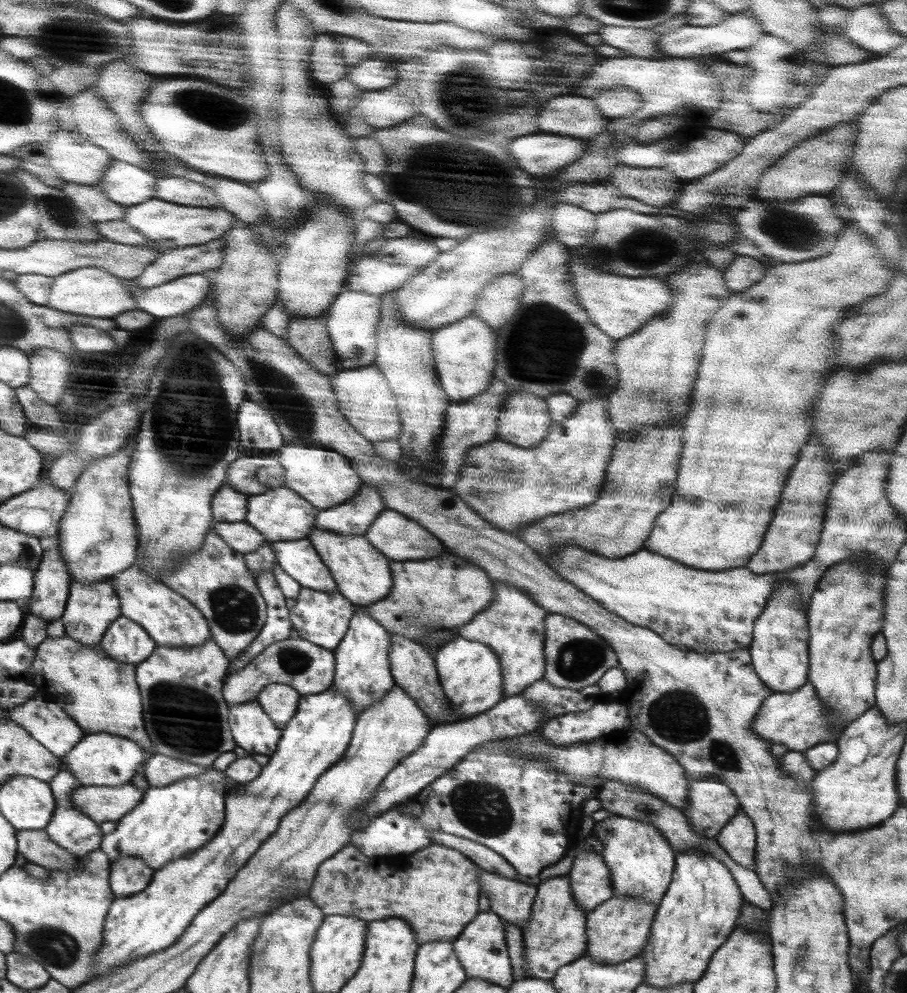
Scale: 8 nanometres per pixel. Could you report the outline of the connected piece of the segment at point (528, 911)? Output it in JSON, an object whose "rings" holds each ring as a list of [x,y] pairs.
{"rings":[[[481,870],[478,880],[482,882],[482,892],[488,894],[492,912],[522,930],[533,914],[533,904],[537,897],[537,887],[527,882],[510,880],[494,872]]]}

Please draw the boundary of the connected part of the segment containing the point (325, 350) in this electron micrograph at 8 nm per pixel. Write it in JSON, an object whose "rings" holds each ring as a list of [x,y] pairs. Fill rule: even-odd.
{"rings":[[[291,317],[287,340],[315,369],[332,378],[340,370],[324,317]]]}

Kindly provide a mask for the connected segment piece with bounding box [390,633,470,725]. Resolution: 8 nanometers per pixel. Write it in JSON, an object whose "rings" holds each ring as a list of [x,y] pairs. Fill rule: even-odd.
{"rings":[[[395,633],[391,634],[391,641],[394,641],[394,644],[391,644],[390,668],[392,668],[394,681],[420,705],[422,711],[426,712],[436,725],[452,724],[470,717],[458,715],[456,709],[449,704],[438,677],[438,671],[433,660],[434,656],[426,653],[423,646],[418,642],[404,639]]]}

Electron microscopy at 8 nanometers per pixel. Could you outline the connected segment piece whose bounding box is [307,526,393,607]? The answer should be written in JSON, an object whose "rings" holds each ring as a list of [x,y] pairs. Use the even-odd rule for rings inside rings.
{"rings":[[[313,528],[307,536],[317,549],[321,559],[333,573],[337,588],[350,602],[364,607],[386,598],[393,590],[392,561],[389,560],[365,535],[342,535],[326,529]]]}

